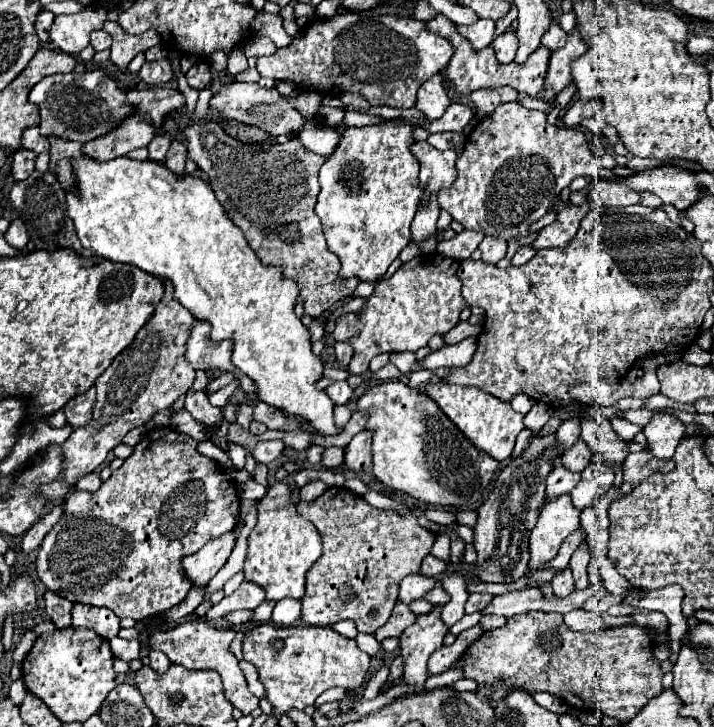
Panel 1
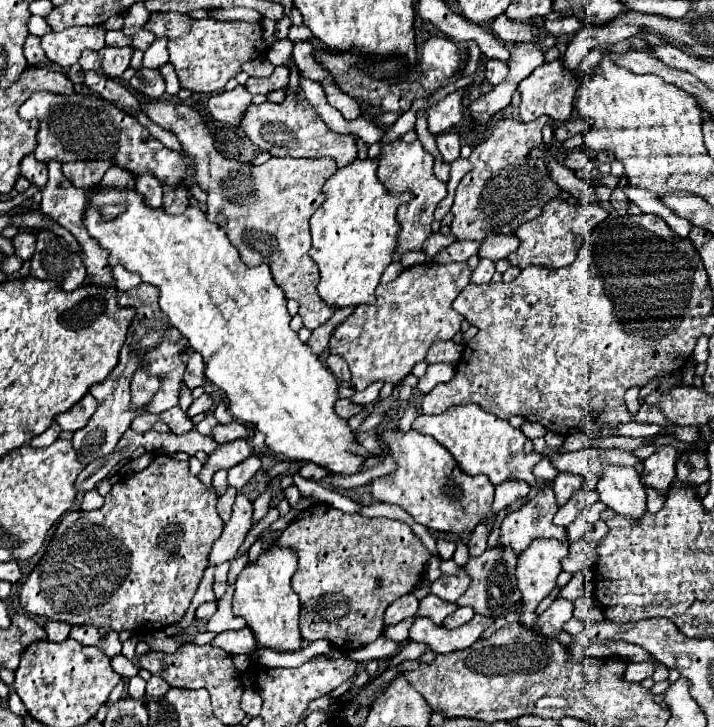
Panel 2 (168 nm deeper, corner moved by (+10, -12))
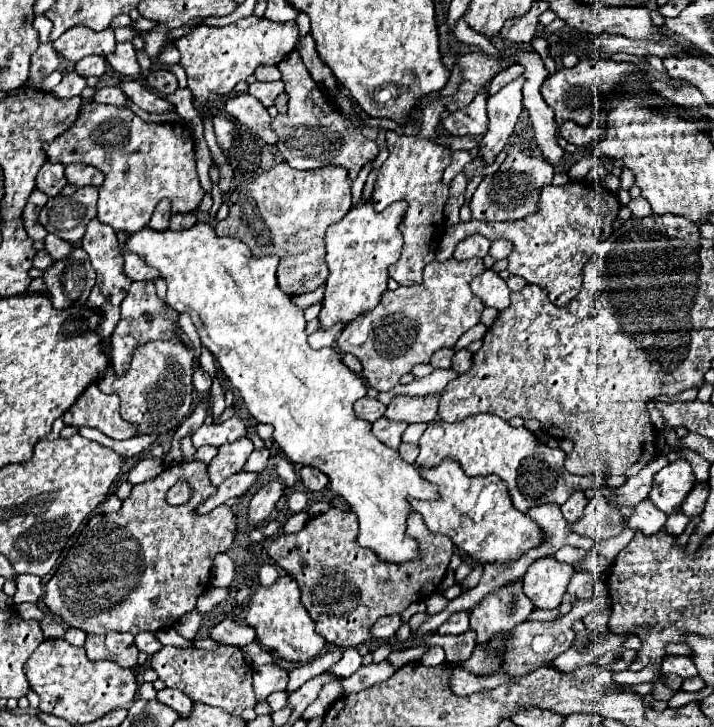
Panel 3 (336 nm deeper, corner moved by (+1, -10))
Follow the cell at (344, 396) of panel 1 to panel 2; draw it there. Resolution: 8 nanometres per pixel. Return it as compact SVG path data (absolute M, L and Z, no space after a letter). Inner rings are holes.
M338 400L338 402L336 402L336 414L342 416L342 418L352 418L354 414L358 414L358 412L362 412L362 410L364 410L364 408L358 406L358 404L354 404L352 400Z

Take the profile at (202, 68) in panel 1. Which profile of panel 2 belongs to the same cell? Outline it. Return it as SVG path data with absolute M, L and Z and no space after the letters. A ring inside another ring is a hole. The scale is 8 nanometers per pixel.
M238 86L232 92L214 94L208 100L208 110L216 120L224 124L240 126L240 116L244 116L250 104L252 104L252 94L244 86Z

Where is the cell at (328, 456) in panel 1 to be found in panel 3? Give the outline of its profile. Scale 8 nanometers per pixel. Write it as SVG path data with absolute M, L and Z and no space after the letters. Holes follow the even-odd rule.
M303 466L301 468L301 480L307 486L307 490L311 490L311 492L323 490L329 484L329 478L321 470L317 470L313 466Z

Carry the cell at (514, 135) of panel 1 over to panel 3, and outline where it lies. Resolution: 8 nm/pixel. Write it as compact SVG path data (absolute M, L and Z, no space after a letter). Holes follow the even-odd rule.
M515 132L509 140L509 146L505 148L507 158L499 166L499 170L493 176L485 176L481 184L477 186L473 198L471 198L471 218L473 220L487 220L487 222L509 222L509 220L523 220L529 214L537 212L539 194L543 186L549 186L553 180L553 166L541 158L533 156L525 148L525 140L521 132Z

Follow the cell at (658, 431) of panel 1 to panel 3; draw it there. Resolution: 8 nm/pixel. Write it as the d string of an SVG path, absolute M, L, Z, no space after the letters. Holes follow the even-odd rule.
M679 458L675 462L669 462L663 470L655 474L649 498L659 510L671 514L681 508L681 502L685 500L685 494L689 494L689 490L693 488L693 482L695 476L689 462L685 458Z

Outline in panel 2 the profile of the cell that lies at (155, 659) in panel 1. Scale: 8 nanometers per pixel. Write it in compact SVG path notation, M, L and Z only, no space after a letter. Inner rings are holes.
M152 676L152 678L148 680L148 686L146 686L146 696L152 698L152 700L158 700L158 698L162 698L168 690L170 690L170 686L168 686L160 676Z

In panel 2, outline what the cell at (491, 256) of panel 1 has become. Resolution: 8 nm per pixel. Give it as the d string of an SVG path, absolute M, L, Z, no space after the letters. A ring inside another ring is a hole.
M482 258L478 268L472 272L470 282L472 284L486 284L486 282L492 280L492 276L494 276L494 262L488 260L488 258Z

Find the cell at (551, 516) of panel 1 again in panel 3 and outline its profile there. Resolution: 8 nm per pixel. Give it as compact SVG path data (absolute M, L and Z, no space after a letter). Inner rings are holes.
M553 556L539 558L523 576L523 592L531 598L535 608L557 608L573 572L573 566L561 564Z

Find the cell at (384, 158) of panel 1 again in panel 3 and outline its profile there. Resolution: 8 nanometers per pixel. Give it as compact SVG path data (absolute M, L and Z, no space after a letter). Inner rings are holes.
M361 198L351 210L335 224L327 228L325 234L325 262L329 268L329 278L325 282L325 298L319 314L321 328L331 328L335 322L351 322L357 314L373 310L381 302L387 290L389 272L387 268L401 256L401 220L407 212L407 202L395 202L383 212L375 212L371 198Z

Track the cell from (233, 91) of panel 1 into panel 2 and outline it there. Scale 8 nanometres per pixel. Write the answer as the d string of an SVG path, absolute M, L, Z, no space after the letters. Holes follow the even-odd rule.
M286 86L286 100L282 104L272 104L264 102L260 106L252 104L248 112L244 114L244 120L240 124L240 130L262 150L268 150L272 156L292 156L292 158L322 158L322 156L332 156L336 164L342 168L356 160L358 148L354 136L342 136L330 130L320 114L308 104L304 98L302 88L296 92L290 92Z

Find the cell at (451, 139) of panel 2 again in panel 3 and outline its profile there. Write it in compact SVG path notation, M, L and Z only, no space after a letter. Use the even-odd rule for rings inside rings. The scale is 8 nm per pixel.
M455 150L455 152L451 154L451 164L445 168L443 180L445 180L447 184L451 184L453 176L459 174L459 172L463 172L463 166L465 166L467 162L471 162L471 154L469 154L467 150Z

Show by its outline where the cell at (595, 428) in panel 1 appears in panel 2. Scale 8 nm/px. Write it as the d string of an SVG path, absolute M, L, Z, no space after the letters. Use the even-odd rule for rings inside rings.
M604 466L598 494L608 508L632 520L640 520L646 512L646 490L634 468Z

